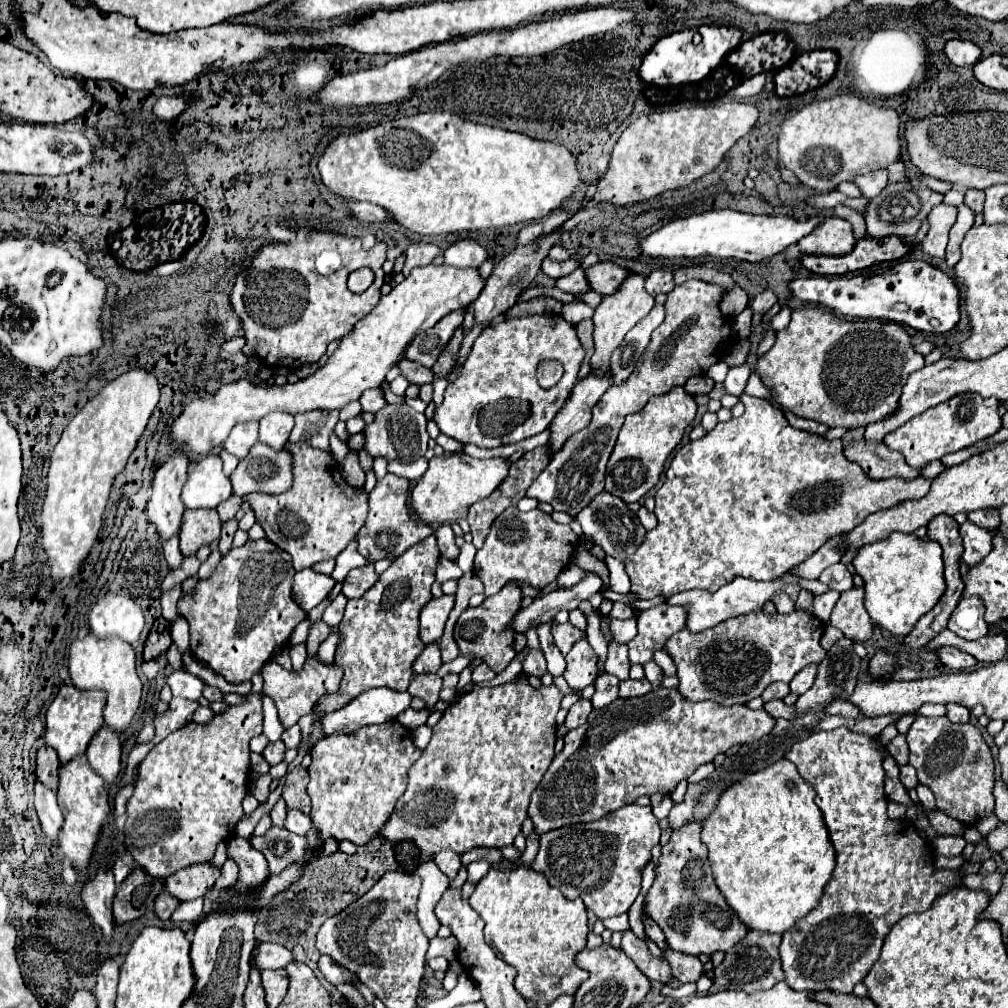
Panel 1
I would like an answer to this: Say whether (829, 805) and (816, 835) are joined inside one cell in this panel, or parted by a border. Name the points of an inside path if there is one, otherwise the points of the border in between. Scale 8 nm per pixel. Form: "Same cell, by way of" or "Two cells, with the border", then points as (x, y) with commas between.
Two cells, with the border (832, 872), (836, 866), (834, 846), (833, 843), (830, 843), (822, 811), (820, 811), (820, 808), (814, 801), (815, 791), (812, 785), (802, 777)

